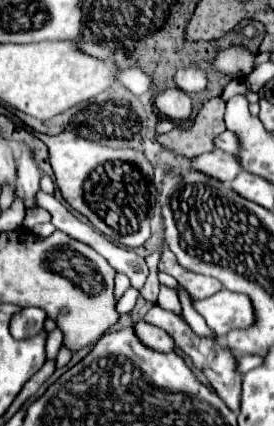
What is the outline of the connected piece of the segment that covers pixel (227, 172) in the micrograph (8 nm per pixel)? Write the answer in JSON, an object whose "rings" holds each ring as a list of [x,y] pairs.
{"rings":[[[213,150],[193,158],[193,168],[199,172],[207,172],[207,176],[215,176],[223,182],[231,182],[243,170],[239,158],[223,150]]]}

